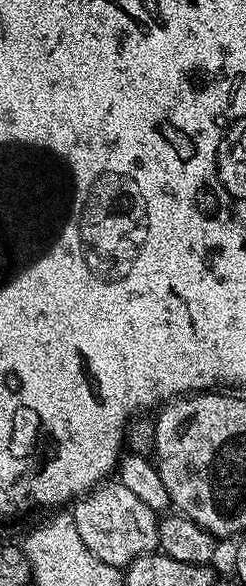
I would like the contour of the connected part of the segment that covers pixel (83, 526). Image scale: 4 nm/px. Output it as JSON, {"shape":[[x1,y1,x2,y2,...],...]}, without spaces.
{"shape":[[112,479,97,485,92,492,79,498,71,506,70,512,74,527,78,527,78,535,82,535,82,543,86,543,86,547,98,555,102,563,126,567,142,555,157,552,160,544,158,515,146,507,146,503,140,502,119,480]]}

